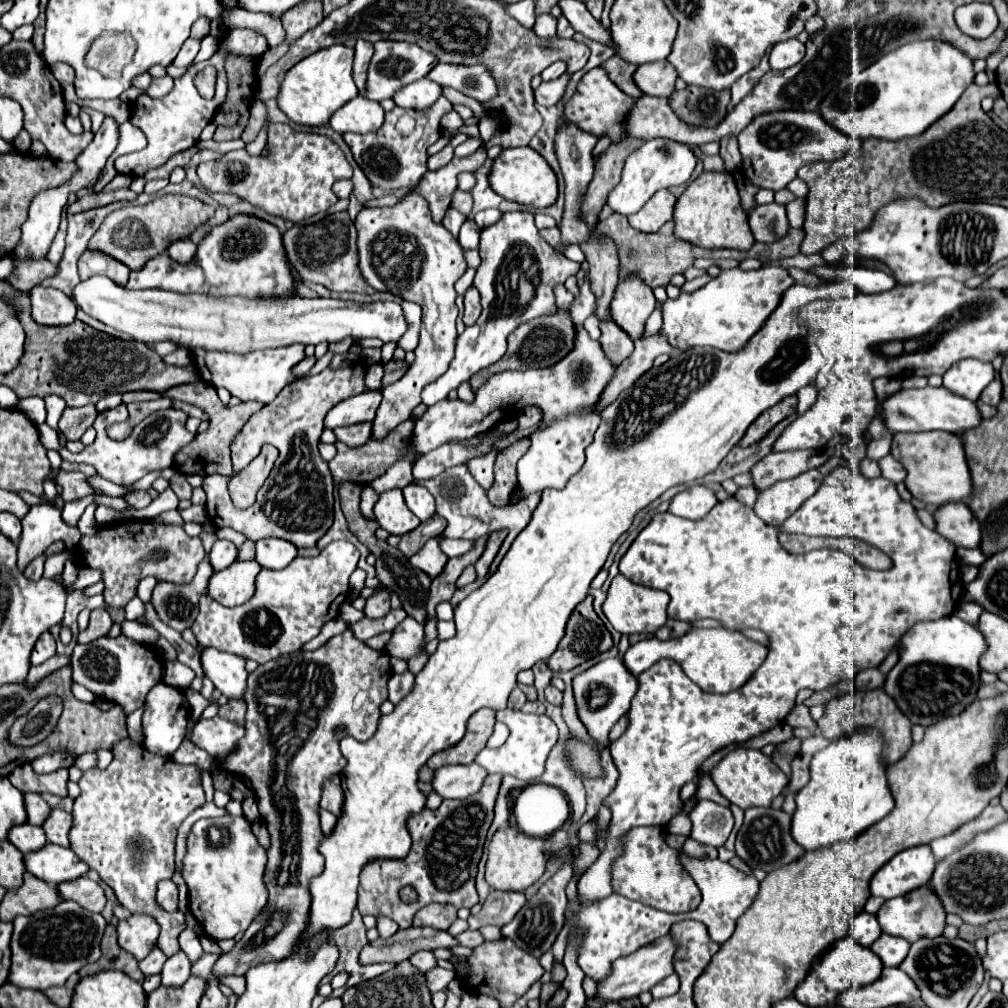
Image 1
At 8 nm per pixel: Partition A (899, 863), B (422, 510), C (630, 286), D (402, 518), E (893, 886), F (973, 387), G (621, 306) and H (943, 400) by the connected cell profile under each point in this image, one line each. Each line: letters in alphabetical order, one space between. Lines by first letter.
A E
B
C G
D
F
H

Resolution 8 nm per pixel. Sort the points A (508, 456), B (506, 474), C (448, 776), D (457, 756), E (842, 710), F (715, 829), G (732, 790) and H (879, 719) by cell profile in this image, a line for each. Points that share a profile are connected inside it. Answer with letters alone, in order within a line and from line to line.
A B
C
D
E H
F
G

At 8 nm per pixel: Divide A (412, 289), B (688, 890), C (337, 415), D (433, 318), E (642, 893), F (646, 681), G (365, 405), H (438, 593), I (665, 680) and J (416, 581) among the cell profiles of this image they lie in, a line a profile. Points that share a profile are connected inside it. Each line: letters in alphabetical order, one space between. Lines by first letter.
A D
B E
C G
F I
H
J

